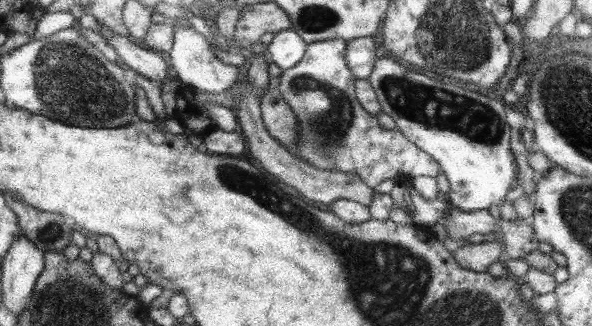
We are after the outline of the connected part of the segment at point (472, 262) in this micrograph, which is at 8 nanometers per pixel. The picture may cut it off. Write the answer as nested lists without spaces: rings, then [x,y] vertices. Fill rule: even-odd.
[[[498,241],[469,244],[453,251],[453,254],[459,266],[479,273],[487,271],[493,262],[504,260],[504,249]]]

